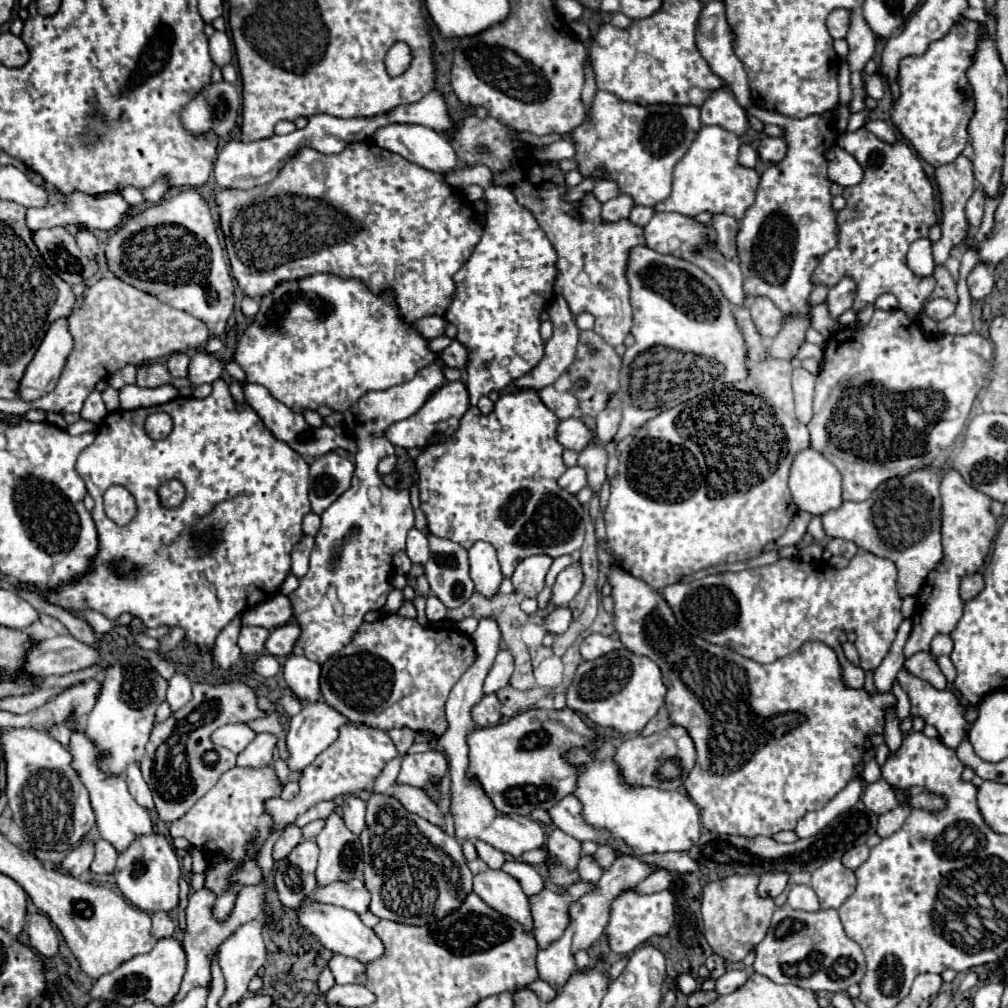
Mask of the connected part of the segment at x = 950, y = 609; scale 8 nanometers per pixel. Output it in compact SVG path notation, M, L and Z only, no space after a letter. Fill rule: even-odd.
M948 469L940 481L940 499L942 499L942 551L944 557L940 565L926 577L922 585L916 611L912 615L912 633L906 641L904 655L912 657L918 651L930 651L930 643L936 635L948 635L956 627L958 619L962 617L962 599L960 599L960 579L964 575L976 573L992 545L996 535L996 519L990 513L990 497L966 485L962 475L956 469ZM932 589L932 595L930 595Z

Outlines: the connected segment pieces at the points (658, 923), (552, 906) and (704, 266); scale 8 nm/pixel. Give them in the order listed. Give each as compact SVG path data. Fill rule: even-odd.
M636 891L622 893L612 903L610 923L606 927L606 937L612 951L620 955L628 955L646 943L654 935L666 935L674 923L674 895L672 891L662 891L654 895L638 895Z
M574 883L566 893L554 893L550 889L542 889L542 893L528 897L530 915L532 915L532 933L538 949L548 947L550 943L562 937L562 931L568 925L568 907L580 895L592 891L590 883Z
M654 213L650 223L644 227L644 239L646 239L646 245L658 253L682 257L682 259L698 265L704 273L708 273L718 283L718 287L722 289L722 293L726 295L726 299L732 305L746 303L746 295L742 289L740 263L736 259L722 257L722 253L718 253L718 249L714 249L714 229L710 229L710 225L704 225L696 219L680 215L680 213Z

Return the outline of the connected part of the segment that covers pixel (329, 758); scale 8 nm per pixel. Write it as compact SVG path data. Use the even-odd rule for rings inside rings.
M354 723L342 725L342 729L338 733L338 741L334 741L334 745L330 745L330 749L322 751L316 757L316 761L310 763L302 771L298 795L290 801L282 801L280 797L274 797L264 805L264 811L272 819L270 833L282 831L288 823L294 823L298 815L306 813L310 807L314 807L320 801L332 799L342 793L356 793L362 789L372 789L374 779L380 775L382 767L396 755L398 755L398 751L386 731L366 727L366 725L354 725Z

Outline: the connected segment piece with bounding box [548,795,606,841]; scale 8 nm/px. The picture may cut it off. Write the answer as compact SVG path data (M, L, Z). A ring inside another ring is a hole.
M570 795L570 797L564 797L562 801L558 801L558 805L552 805L548 809L548 815L558 829L576 837L578 841L606 841L604 831L596 831L594 827L590 827L582 821L580 809L582 809L582 805L578 803L578 799L574 795Z

